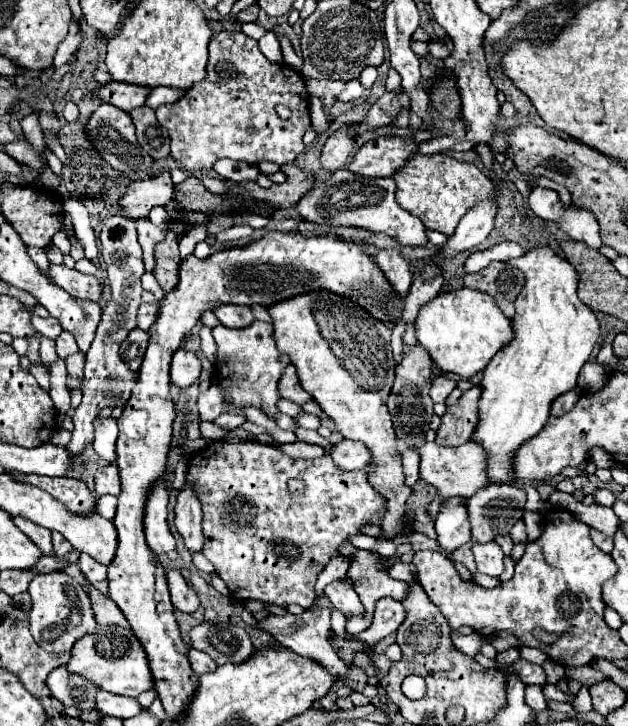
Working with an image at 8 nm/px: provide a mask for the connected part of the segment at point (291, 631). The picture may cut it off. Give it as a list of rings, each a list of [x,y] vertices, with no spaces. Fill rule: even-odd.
[[[323,592],[315,604],[311,608],[307,608],[303,614],[293,616],[293,614],[285,614],[285,616],[267,616],[263,622],[259,622],[259,628],[267,630],[269,634],[273,634],[285,648],[293,650],[295,654],[301,654],[309,660],[315,660],[317,664],[321,664],[323,668],[327,668],[333,676],[337,676],[339,682],[343,682],[347,678],[347,674],[351,672],[351,668],[335,654],[335,650],[331,648],[327,636],[329,636],[329,618],[331,618],[331,602],[327,598],[327,594]]]

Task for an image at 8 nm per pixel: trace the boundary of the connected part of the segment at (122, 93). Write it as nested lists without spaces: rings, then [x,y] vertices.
[[[107,82],[107,84],[99,84],[95,88],[95,94],[103,102],[109,102],[125,112],[131,112],[137,106],[143,106],[149,92],[151,90],[143,90],[143,86],[121,82]]]

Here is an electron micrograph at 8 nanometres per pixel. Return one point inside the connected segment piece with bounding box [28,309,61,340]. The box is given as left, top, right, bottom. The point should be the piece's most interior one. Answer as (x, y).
(50, 326)

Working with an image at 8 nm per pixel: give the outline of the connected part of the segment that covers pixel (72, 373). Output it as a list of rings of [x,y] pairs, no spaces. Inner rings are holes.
[[[77,352],[72,354],[65,361],[67,372],[69,374],[69,382],[67,382],[67,388],[71,392],[75,388],[82,389],[83,382],[83,364],[85,364],[85,354],[83,352]],[[78,379],[80,384],[75,384],[75,380]]]

